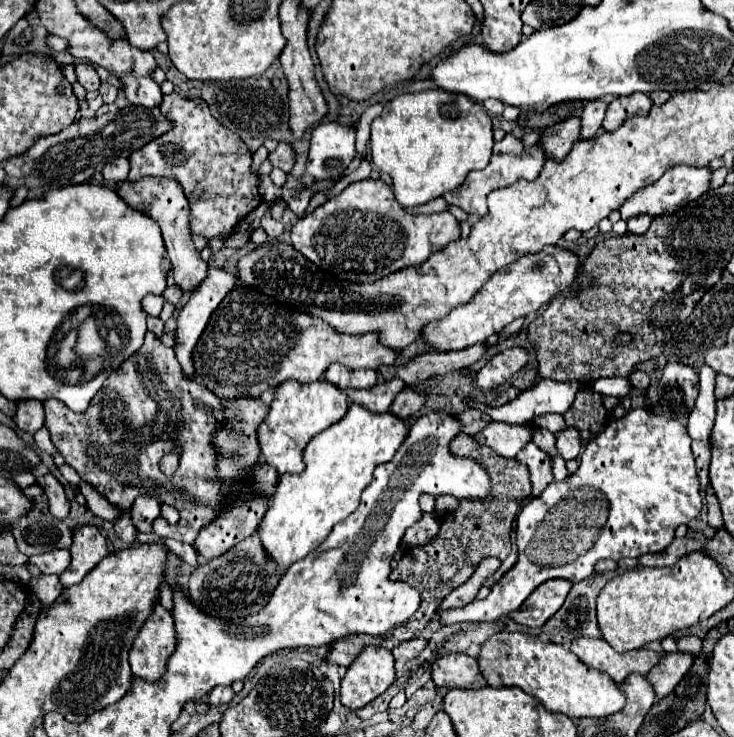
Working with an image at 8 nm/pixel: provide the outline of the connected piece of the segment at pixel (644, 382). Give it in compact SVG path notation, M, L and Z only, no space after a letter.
M641 370L631 372L631 374L629 374L629 382L631 382L631 386L633 386L633 388L643 390L643 392L649 388L649 376L647 376L645 372L641 372Z

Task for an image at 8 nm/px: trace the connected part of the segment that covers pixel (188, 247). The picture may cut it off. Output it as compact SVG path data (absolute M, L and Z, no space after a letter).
M143 178L143 182L125 180L119 182L117 194L121 194L121 198L127 202L129 208L151 216L159 224L169 260L173 264L175 284L185 292L195 290L199 282L203 282L203 278L207 276L207 262L201 260L197 248L193 246L191 230L189 230L189 206L187 206L187 198L183 198L183 190L179 190L179 184L171 182L171 178Z

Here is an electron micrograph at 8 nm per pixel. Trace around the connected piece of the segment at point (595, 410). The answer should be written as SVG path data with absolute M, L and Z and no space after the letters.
M585 386L581 392L577 392L573 406L563 416L567 426L579 428L583 442L589 442L601 432L607 410L601 404L601 394L595 394Z

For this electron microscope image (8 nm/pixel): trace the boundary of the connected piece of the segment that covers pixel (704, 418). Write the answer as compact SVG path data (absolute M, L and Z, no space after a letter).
M705 364L699 372L699 382L701 382L701 392L699 400L689 414L689 424L687 432L693 440L709 440L711 426L715 422L715 396L713 396L713 386L715 386L715 372Z

